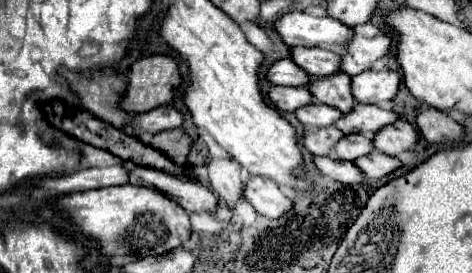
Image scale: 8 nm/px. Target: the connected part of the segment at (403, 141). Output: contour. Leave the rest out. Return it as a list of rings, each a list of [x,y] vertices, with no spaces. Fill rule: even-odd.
[[[396,122],[392,126],[386,126],[384,130],[380,130],[380,134],[374,136],[376,148],[388,156],[398,156],[406,150],[414,150],[418,144],[418,130],[414,124],[410,122]]]

